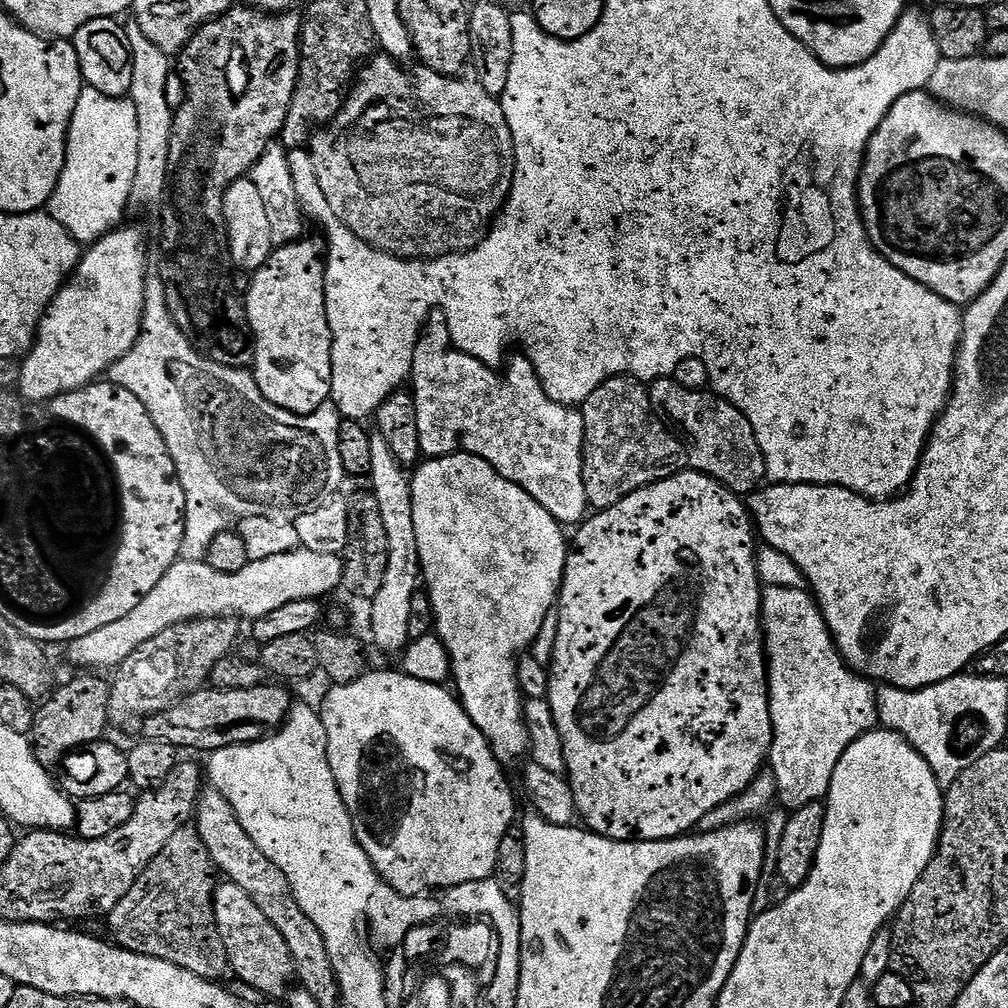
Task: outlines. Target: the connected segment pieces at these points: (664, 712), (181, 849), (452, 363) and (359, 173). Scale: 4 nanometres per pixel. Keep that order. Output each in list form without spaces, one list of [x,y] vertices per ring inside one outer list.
[[[685,470],[677,476],[666,478],[657,484],[646,486],[618,502],[614,506],[597,511],[589,515],[575,529],[576,541],[570,544],[568,561],[564,567],[564,583],[560,586],[558,597],[558,616],[560,621],[554,624],[556,630],[556,645],[550,654],[550,683],[547,685],[546,699],[551,706],[557,728],[560,731],[564,743],[566,779],[572,787],[574,802],[579,819],[583,827],[589,832],[595,832],[597,836],[604,836],[608,840],[672,840],[675,836],[691,833],[700,825],[702,818],[710,814],[718,806],[722,806],[735,796],[741,796],[752,785],[754,778],[765,767],[772,751],[772,715],[768,705],[768,670],[766,667],[766,653],[764,650],[764,626],[760,611],[760,597],[762,595],[762,583],[756,572],[756,558],[758,551],[758,533],[752,522],[752,514],[748,510],[747,503],[737,493],[731,492],[726,486],[722,486],[714,478],[703,476],[700,472]]]
[[[192,824],[180,827],[166,848],[147,867],[144,878],[138,879],[133,888],[106,916],[112,927],[111,939],[117,947],[131,952],[144,953],[148,957],[160,957],[164,961],[180,966],[203,980],[218,982],[229,973],[225,942],[218,934],[217,919],[214,918],[213,893],[216,892],[218,873],[210,852],[206,849],[205,837]]]
[[[425,335],[414,350],[410,391],[417,408],[421,453],[428,458],[449,456],[459,451],[474,454],[490,462],[502,478],[522,486],[522,490],[526,490],[526,494],[538,501],[561,525],[579,525],[590,508],[584,485],[583,411],[550,399],[527,356],[513,355],[503,369],[503,380],[497,369],[489,368],[478,358],[451,347],[449,341],[441,336]]]
[[[387,54],[373,55],[359,69],[336,119],[330,126],[312,133],[310,141],[312,168],[316,171],[316,184],[320,187],[317,188],[319,195],[324,197],[333,214],[353,234],[380,252],[388,252],[392,256],[406,260],[437,260],[440,256],[449,256],[455,252],[468,252],[471,248],[477,248],[488,237],[488,229],[492,227],[504,205],[508,203],[508,196],[512,192],[512,179],[516,169],[516,143],[510,134],[506,114],[502,110],[499,99],[489,92],[479,79],[464,80],[465,78],[449,78],[432,74],[427,77],[432,93],[429,96],[411,96],[410,93],[400,89],[408,84],[408,76],[400,68],[403,67]]]

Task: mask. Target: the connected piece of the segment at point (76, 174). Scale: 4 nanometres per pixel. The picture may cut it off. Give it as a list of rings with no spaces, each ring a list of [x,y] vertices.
[[[85,87],[80,92],[78,106],[68,127],[68,143],[64,146],[64,169],[47,211],[81,246],[91,246],[107,232],[115,232],[125,223],[124,211],[130,208],[134,174],[138,174],[138,114],[131,99],[107,96],[98,90]]]

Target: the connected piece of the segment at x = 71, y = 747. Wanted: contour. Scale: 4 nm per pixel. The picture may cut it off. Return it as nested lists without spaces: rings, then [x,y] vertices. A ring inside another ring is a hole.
[[[78,674],[80,676],[60,685],[37,708],[30,738],[35,756],[44,768],[59,767],[69,753],[79,751],[89,744],[103,739],[103,732],[111,713],[111,685],[98,674]]]

